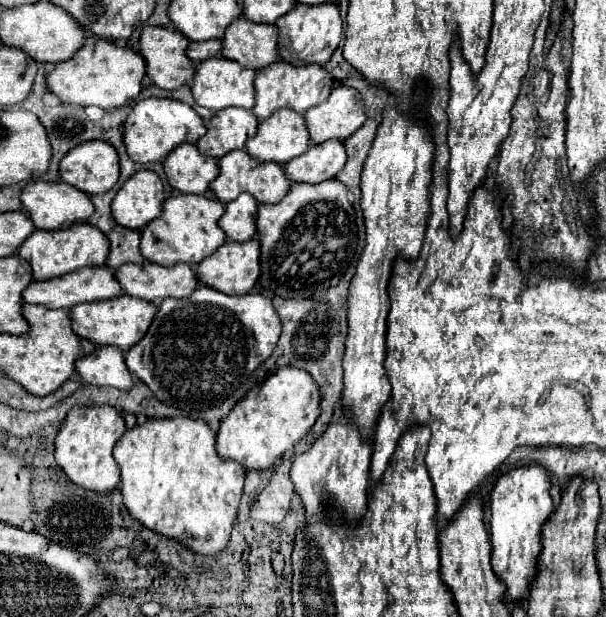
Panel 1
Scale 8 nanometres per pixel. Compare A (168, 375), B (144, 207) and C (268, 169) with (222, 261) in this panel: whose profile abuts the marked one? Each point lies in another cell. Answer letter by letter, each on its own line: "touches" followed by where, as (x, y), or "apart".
A: touches (223, 291)
B: apart
C: apart

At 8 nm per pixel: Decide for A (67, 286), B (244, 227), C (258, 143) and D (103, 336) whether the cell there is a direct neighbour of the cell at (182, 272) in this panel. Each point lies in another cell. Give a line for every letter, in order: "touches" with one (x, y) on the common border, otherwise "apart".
A: touches (118, 282)
B: apart
C: apart
D: touches (141, 298)

